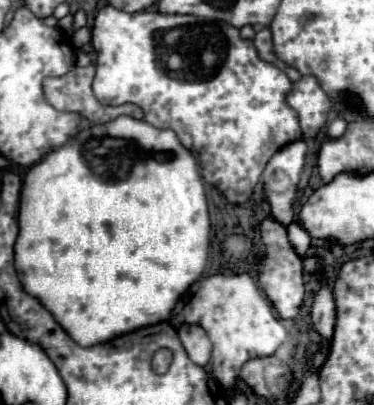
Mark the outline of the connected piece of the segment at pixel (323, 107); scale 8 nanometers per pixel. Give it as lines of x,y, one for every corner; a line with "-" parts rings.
292,83
292,91
286,95
288,105
298,113
304,139
316,137
316,133
328,121
332,103
318,83

